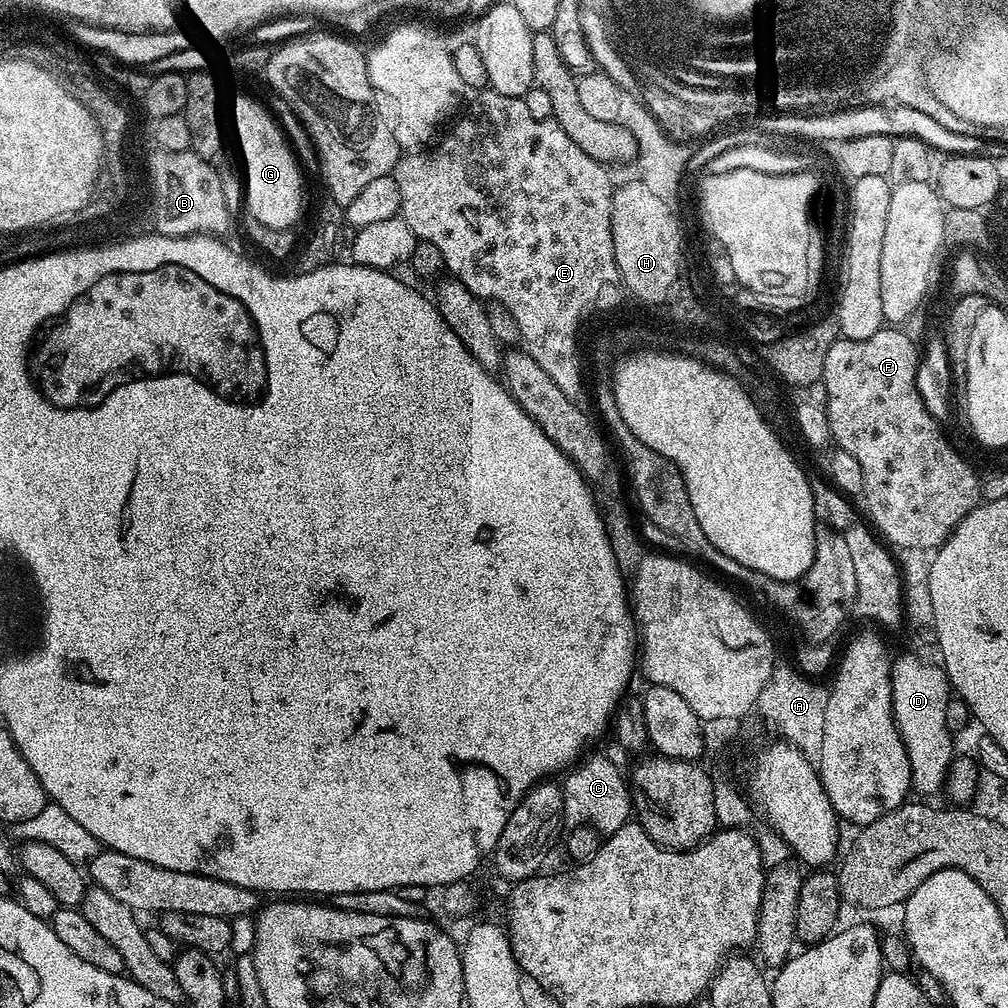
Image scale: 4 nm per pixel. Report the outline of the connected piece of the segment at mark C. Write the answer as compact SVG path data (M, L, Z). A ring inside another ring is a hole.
M596 754L581 759L564 777L563 825L567 829L583 827L587 822L601 835L609 836L631 821L631 787L617 766L608 758ZM589 818L589 820L587 820Z

